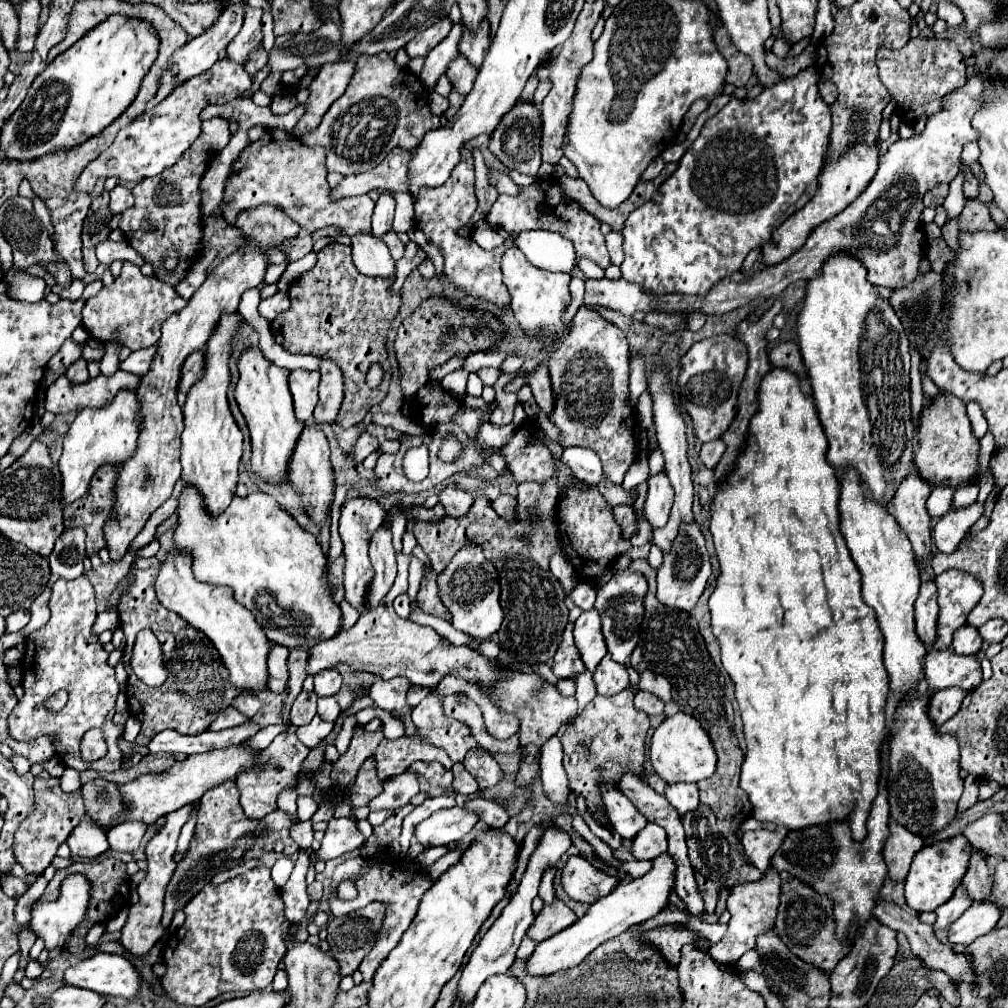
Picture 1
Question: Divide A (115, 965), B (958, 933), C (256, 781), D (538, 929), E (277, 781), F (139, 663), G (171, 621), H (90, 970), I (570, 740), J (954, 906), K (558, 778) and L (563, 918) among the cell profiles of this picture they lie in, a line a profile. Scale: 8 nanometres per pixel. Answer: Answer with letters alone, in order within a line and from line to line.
A H
B
C E
D L
F
G
I
J
K

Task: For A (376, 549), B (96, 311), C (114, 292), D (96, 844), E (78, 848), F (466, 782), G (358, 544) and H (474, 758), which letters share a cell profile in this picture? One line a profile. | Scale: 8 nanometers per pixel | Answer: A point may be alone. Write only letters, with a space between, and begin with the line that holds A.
A
B C
D E
F
G
H

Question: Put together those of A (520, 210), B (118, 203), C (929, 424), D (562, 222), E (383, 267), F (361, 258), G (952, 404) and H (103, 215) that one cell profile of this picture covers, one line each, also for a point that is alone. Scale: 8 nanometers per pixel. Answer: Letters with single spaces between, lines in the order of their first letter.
A D
B
C G
E F
H

